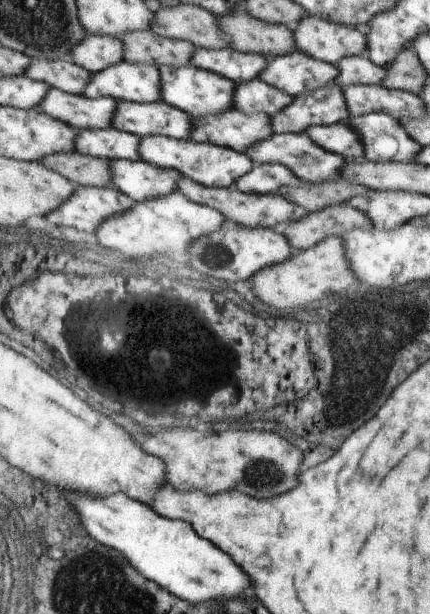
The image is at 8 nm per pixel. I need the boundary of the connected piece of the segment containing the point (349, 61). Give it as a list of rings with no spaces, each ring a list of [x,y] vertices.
[[[357,55],[356,57],[346,57],[337,65],[341,75],[336,79],[336,83],[342,87],[344,85],[382,85],[386,79],[385,67],[375,64],[368,55]]]

